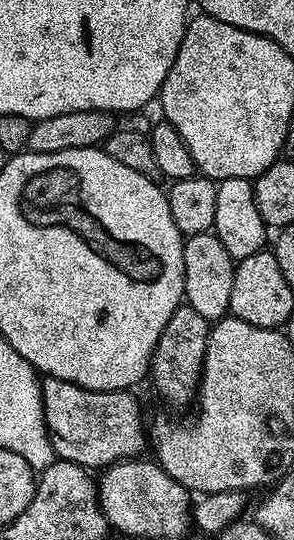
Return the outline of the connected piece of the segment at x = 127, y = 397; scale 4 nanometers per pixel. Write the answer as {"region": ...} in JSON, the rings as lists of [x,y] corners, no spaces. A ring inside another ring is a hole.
{"region":[[[45,377],[40,384],[44,401],[44,423],[52,441],[57,459],[73,462],[85,468],[103,468],[122,462],[126,458],[134,458],[146,450],[146,418],[140,415],[140,402],[132,395],[131,389],[126,390],[87,390],[78,384],[63,382],[57,378]]]}

